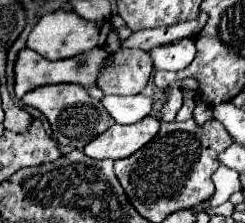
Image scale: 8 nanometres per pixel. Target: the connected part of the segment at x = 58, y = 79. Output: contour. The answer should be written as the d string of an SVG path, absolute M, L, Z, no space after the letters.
M94 47L92 51L86 51L82 55L74 55L60 61L48 61L42 55L34 53L32 49L22 49L18 53L16 61L16 97L22 99L26 91L32 91L42 85L56 85L56 83L74 83L74 85L96 85L98 73L102 67L110 65L112 53L108 53L104 47Z

